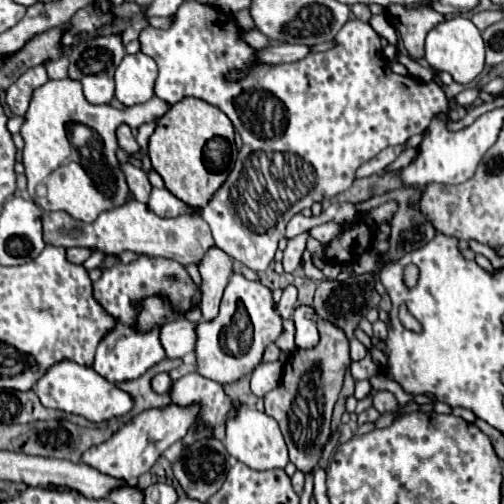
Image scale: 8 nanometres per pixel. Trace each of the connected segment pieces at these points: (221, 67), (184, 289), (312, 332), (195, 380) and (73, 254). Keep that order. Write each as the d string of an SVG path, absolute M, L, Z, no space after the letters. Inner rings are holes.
M183 2L177 10L177 20L169 30L147 28L139 34L141 52L151 56L159 66L155 82L155 94L169 104L175 104L187 96L201 98L217 106L229 116L235 130L241 134L243 146L237 154L235 166L229 172L229 180L213 194L203 208L203 220L213 232L215 244L225 250L237 262L243 262L255 272L263 272L277 252L277 244L285 234L285 224L293 214L309 208L313 202L333 198L347 190L355 180L355 170L375 158L387 146L405 144L411 136L425 132L435 114L451 114L453 102L445 96L443 88L433 82L421 82L413 76L393 74L389 62L383 58L379 34L357 18L345 22L335 38L335 46L325 52L309 54L301 62L281 66L257 66L247 72L239 82L227 82L227 72L243 68L251 60L253 50L241 40L239 26L231 16L217 12L213 6L199 2ZM275 106L281 106L283 126L281 130L269 130L273 122ZM249 166L259 166L261 174L249 176Z
M141 254L135 262L123 264L119 256L105 256L99 268L101 278L93 282L93 298L97 298L99 306L115 320L115 326L113 330L109 330L109 334L105 334L105 338L97 346L93 370L113 384L135 380L141 374L145 374L151 366L165 360L165 350L159 340L159 328L143 332L135 326L137 314L141 312L141 302L147 296L165 296L175 312L189 312L201 302L201 288L191 280L185 266L169 258Z
M299 306L293 312L293 322L295 322L295 344L297 348L313 348L319 342L319 332L317 332L317 314L311 306Z
M193 372L183 376L171 386L171 402L187 406L193 402L201 404L201 414L199 420L213 428L213 436L217 440L225 438L225 420L235 412L231 400L223 392L223 386L203 378L201 374Z
M69 248L69 250L67 250L67 258L69 258L69 262L73 262L73 264L83 264L83 262L89 258L91 252L93 252L93 250L87 250L87 248Z

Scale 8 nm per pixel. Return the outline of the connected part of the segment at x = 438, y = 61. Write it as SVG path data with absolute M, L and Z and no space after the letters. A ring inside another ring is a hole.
M463 16L449 18L437 24L433 30L429 30L425 38L425 60L429 62L431 68L439 72L449 72L455 82L469 84L481 74L485 66L485 46L483 46L481 32L469 18Z

